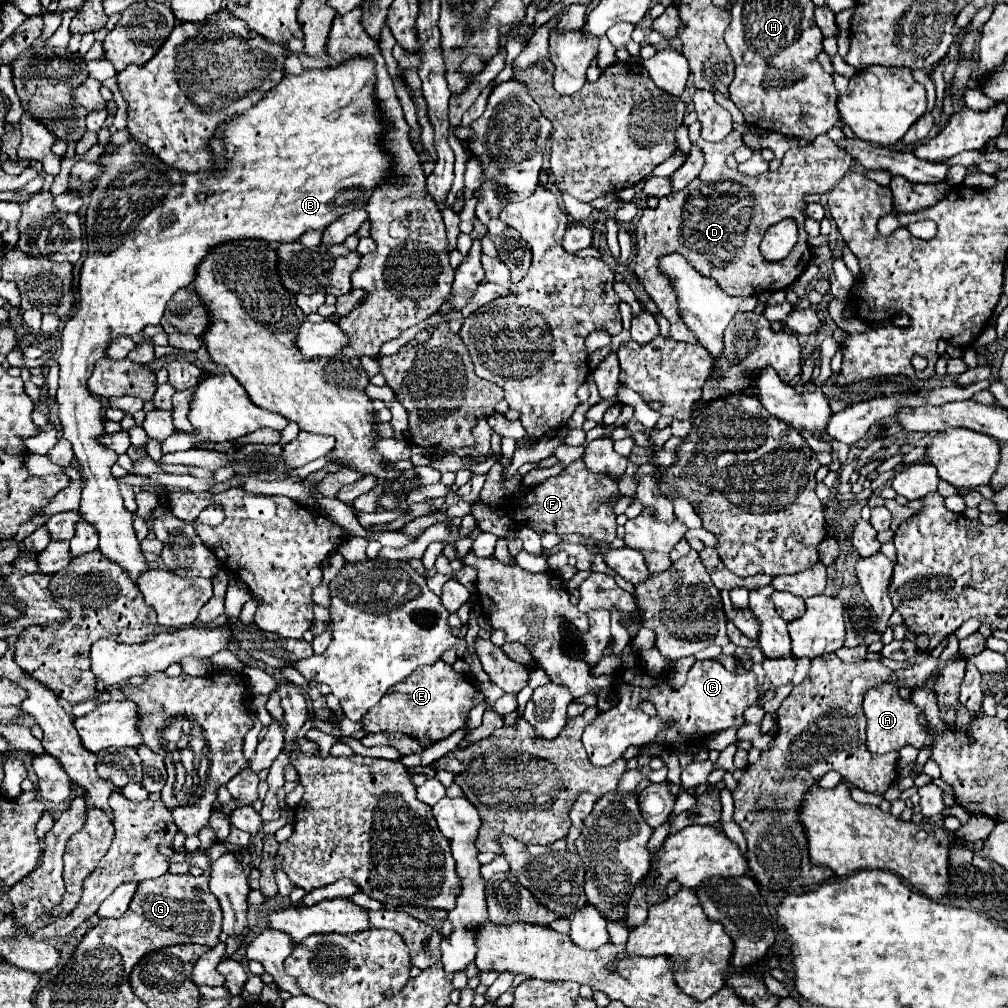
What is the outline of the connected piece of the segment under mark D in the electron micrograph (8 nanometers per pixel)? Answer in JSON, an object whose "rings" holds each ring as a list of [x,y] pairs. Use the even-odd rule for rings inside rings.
{"rings":[[[695,122],[689,126],[689,140],[697,144],[705,154],[705,166],[687,188],[661,198],[659,208],[643,210],[641,220],[635,224],[635,244],[639,248],[635,274],[639,276],[647,294],[659,306],[661,314],[669,320],[671,338],[677,342],[699,344],[699,340],[689,332],[689,328],[685,328],[685,322],[677,312],[677,298],[673,288],[667,284],[667,276],[657,270],[659,258],[669,252],[685,256],[685,260],[689,260],[689,264],[693,264],[697,272],[717,280],[717,286],[723,288],[723,292],[729,296],[753,296],[761,294],[763,290],[785,290],[801,276],[801,272],[809,266],[813,258],[811,248],[807,244],[807,232],[803,228],[803,198],[807,194],[831,192],[833,186],[849,172],[853,158],[845,150],[837,148],[837,144],[825,134],[813,140],[809,146],[797,146],[795,150],[791,148],[783,156],[783,164],[777,172],[765,172],[757,178],[751,178],[741,174],[739,170],[727,168],[727,157],[743,144],[739,132],[733,130],[725,140],[713,144],[705,142],[699,136],[699,122]],[[785,218],[797,222],[799,240],[785,260],[771,264],[763,260],[759,244],[765,230],[773,222],[781,222]]]}

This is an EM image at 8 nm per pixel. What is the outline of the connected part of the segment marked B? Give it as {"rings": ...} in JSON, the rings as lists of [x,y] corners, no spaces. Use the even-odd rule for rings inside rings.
{"rings":[[[351,58],[345,64],[337,66],[337,68],[325,68],[325,70],[307,70],[301,72],[297,76],[287,74],[283,76],[283,80],[271,88],[265,98],[261,98],[253,108],[245,110],[243,114],[233,116],[231,120],[227,120],[221,128],[217,128],[213,140],[209,142],[209,148],[213,150],[215,156],[215,166],[219,166],[219,174],[187,174],[187,172],[179,172],[173,168],[167,168],[167,164],[163,164],[163,160],[157,160],[157,156],[147,154],[139,142],[135,142],[135,138],[131,138],[127,144],[123,146],[115,146],[109,154],[101,156],[97,160],[97,164],[101,166],[99,176],[93,180],[93,190],[91,190],[91,202],[87,208],[87,244],[89,244],[89,252],[87,258],[83,262],[83,270],[81,270],[81,280],[79,280],[79,294],[81,294],[81,302],[77,312],[65,322],[63,330],[61,330],[61,356],[57,358],[59,364],[59,390],[57,390],[57,404],[59,404],[59,418],[61,418],[61,426],[63,426],[63,438],[69,440],[73,444],[73,452],[75,452],[75,460],[81,466],[81,472],[85,474],[85,488],[81,494],[81,516],[93,524],[99,532],[99,550],[103,556],[107,556],[109,560],[117,562],[121,568],[125,568],[131,576],[131,580],[137,580],[139,574],[147,568],[147,560],[139,548],[135,530],[133,530],[133,514],[129,514],[129,510],[123,506],[123,498],[119,494],[117,488],[117,480],[111,476],[111,466],[117,462],[117,454],[113,450],[107,450],[103,446],[99,446],[97,436],[105,434],[103,430],[103,418],[101,418],[101,402],[89,392],[87,388],[87,380],[93,374],[93,366],[95,362],[105,354],[105,348],[109,346],[111,340],[115,340],[117,336],[133,336],[139,334],[147,324],[159,324],[165,304],[171,300],[171,296],[189,286],[195,280],[195,272],[197,272],[197,264],[201,264],[201,258],[205,258],[217,244],[225,244],[225,242],[237,242],[237,240],[265,240],[265,242],[295,242],[299,240],[299,236],[305,230],[323,230],[327,224],[331,224],[335,218],[357,210],[357,208],[365,208],[369,196],[373,194],[373,190],[377,188],[377,184],[385,182],[391,176],[391,158],[387,152],[383,152],[381,144],[379,144],[379,136],[385,132],[383,124],[381,124],[381,116],[379,116],[379,108],[375,104],[373,98],[373,86],[375,86],[375,62],[371,58]],[[215,140],[221,140],[221,150],[215,150]]]}

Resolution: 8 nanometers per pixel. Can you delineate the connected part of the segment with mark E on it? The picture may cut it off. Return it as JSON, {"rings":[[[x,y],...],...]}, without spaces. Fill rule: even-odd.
{"rings":[[[437,660],[431,666],[417,668],[413,676],[407,676],[405,680],[401,680],[401,684],[389,688],[381,704],[377,704],[377,708],[371,708],[361,722],[365,726],[365,732],[387,730],[395,734],[405,734],[427,748],[439,740],[445,740],[453,732],[463,730],[469,720],[469,710],[483,700],[485,696],[463,674]]]}

